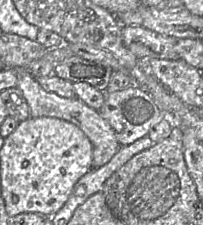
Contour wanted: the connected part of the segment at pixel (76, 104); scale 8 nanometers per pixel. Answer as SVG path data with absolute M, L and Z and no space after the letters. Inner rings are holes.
M18 69L17 87L23 93L23 96L29 105L30 116L32 118L58 118L74 124L83 131L93 147L92 169L99 168L108 163L120 148L116 134L110 124L100 115L98 110L92 109L77 97L64 98L55 93L45 91L28 69Z

